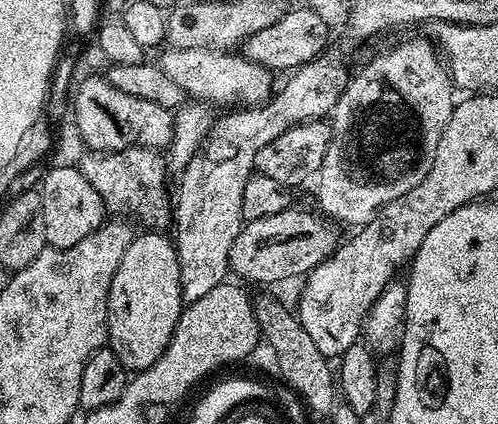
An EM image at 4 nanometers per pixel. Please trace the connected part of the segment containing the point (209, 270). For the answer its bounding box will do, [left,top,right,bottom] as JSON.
[173,47,350,302]

